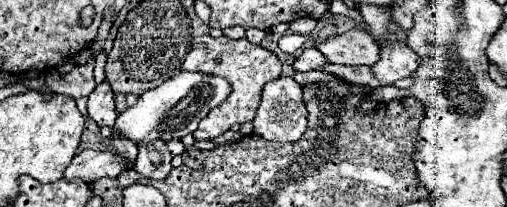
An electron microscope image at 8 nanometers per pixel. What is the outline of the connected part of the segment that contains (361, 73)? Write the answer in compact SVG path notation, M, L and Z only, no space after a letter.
M328 64L318 70L334 74L352 84L367 85L373 89L381 87L381 83L373 76L368 66Z

